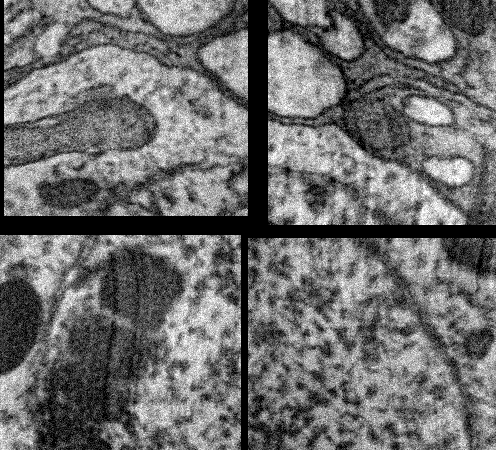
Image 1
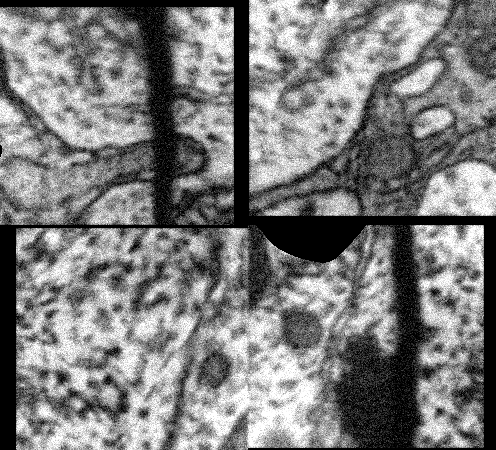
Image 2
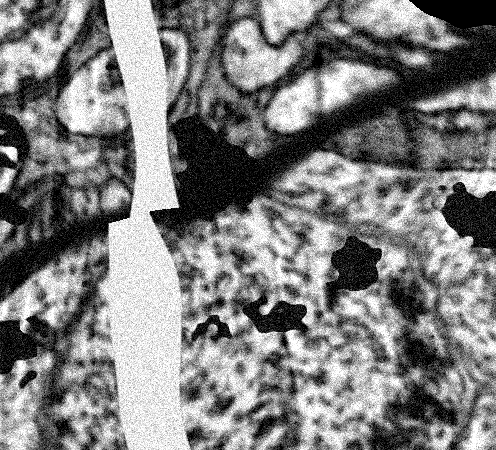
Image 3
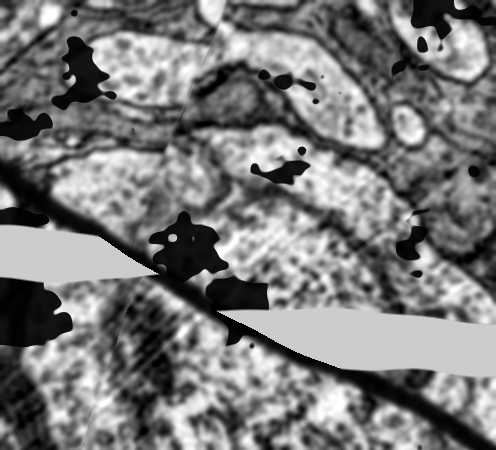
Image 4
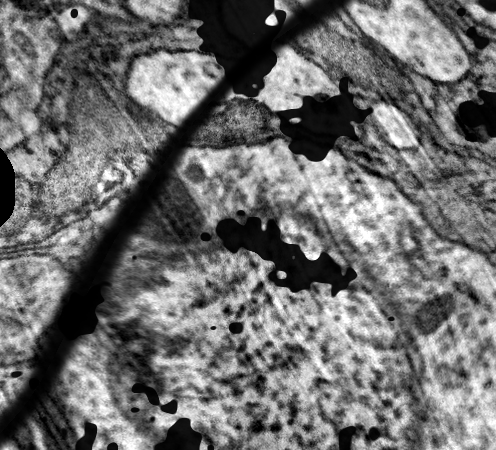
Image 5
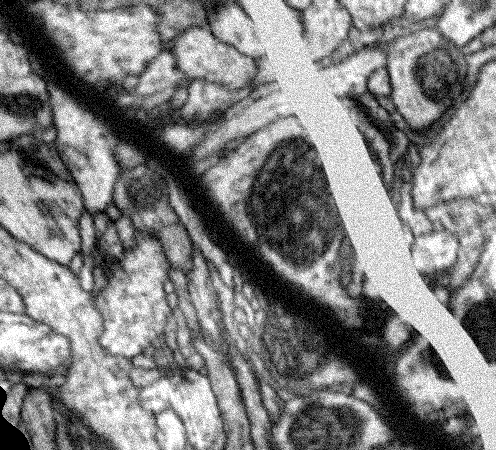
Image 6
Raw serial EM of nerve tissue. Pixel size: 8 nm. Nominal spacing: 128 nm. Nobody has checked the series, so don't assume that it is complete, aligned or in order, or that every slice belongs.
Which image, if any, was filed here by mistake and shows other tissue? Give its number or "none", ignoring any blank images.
6

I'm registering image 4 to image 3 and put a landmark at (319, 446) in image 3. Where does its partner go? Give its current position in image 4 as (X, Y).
(254, 426)

